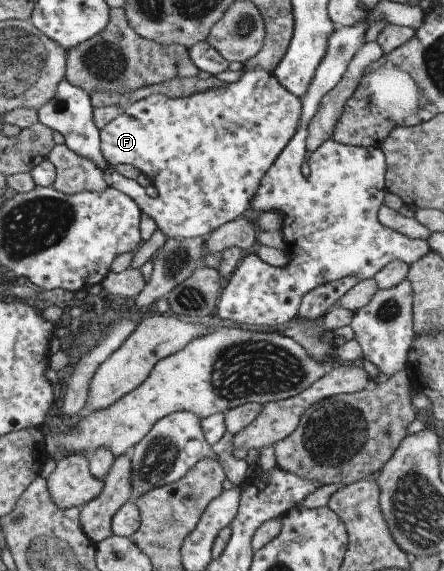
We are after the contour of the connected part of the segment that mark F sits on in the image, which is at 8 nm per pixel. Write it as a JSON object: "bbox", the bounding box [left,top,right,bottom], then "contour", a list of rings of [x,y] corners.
{"bbox":[99,69,300,238],"contour":[[[243,69],[243,75],[234,83],[227,83],[221,88],[202,93],[193,93],[191,96],[180,99],[170,99],[160,93],[150,94],[144,99],[128,104],[119,116],[113,117],[99,133],[99,150],[101,156],[108,162],[109,166],[117,166],[118,164],[134,166],[141,174],[144,174],[150,184],[157,191],[157,200],[159,200],[159,208],[157,210],[140,210],[143,215],[147,215],[156,224],[156,228],[161,230],[167,238],[178,237],[202,237],[205,238],[213,229],[225,224],[226,222],[235,220],[246,214],[249,210],[248,204],[252,199],[261,177],[265,171],[273,164],[277,155],[285,148],[285,145],[295,134],[296,128],[299,126],[300,117],[300,100],[287,92],[278,82],[277,79],[263,69]]]}

